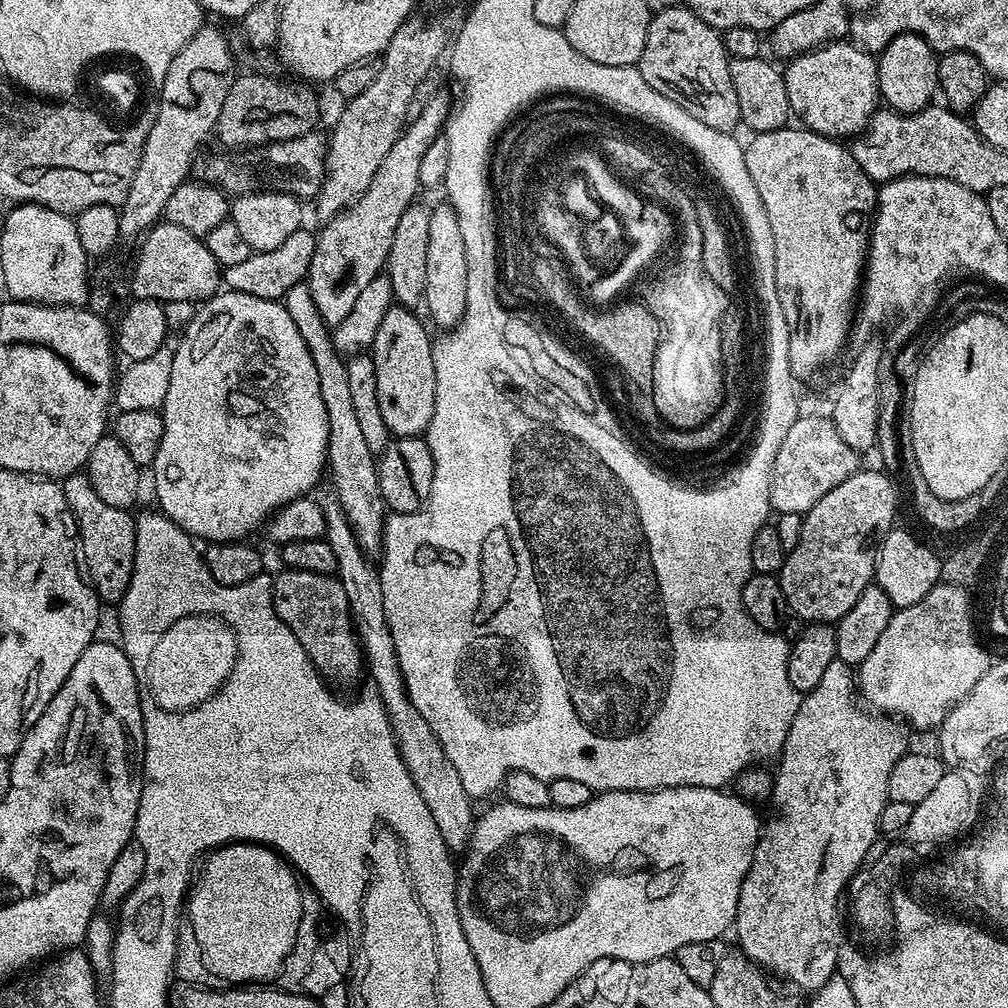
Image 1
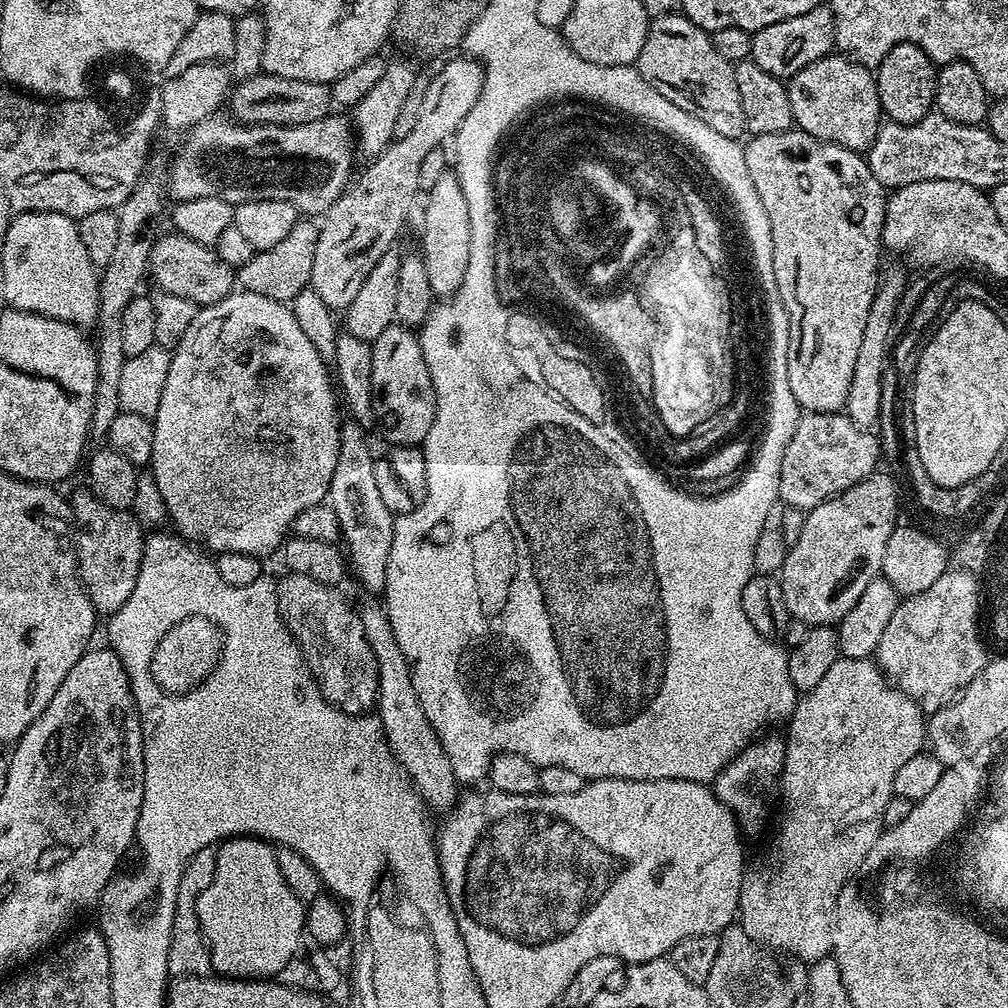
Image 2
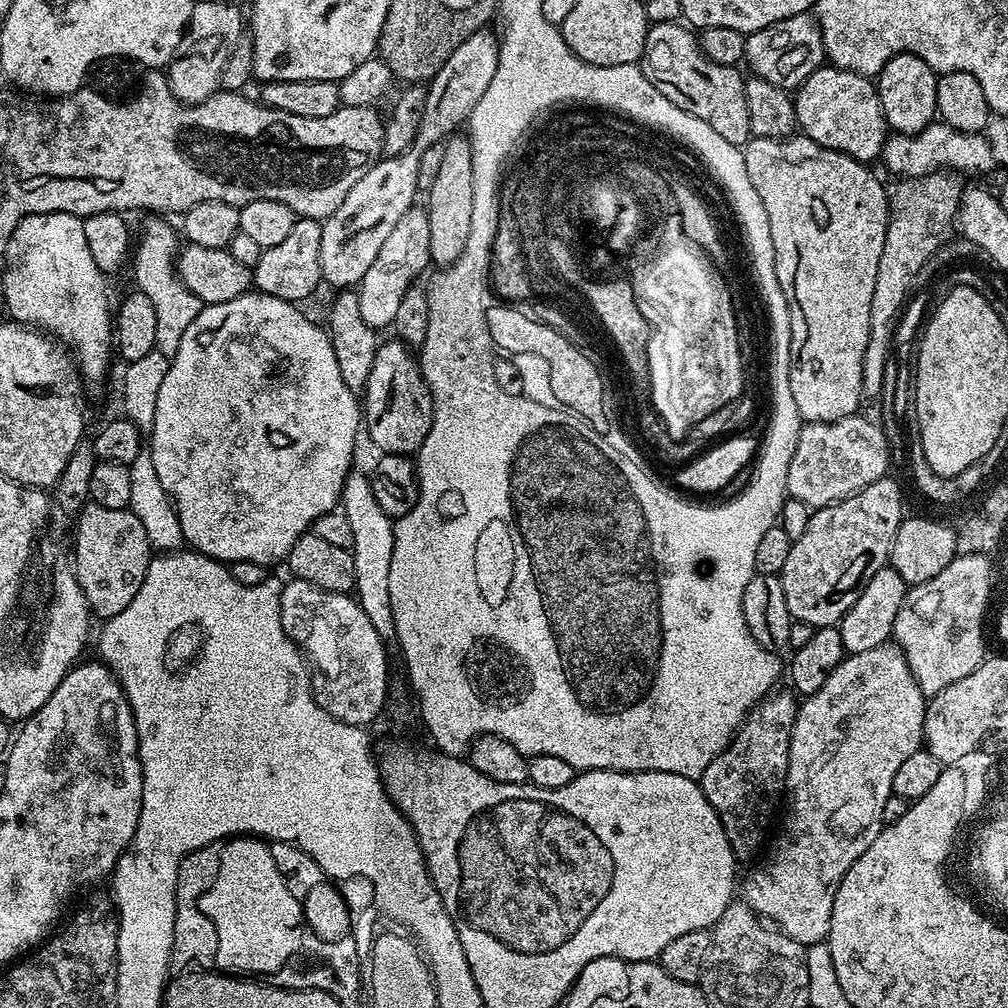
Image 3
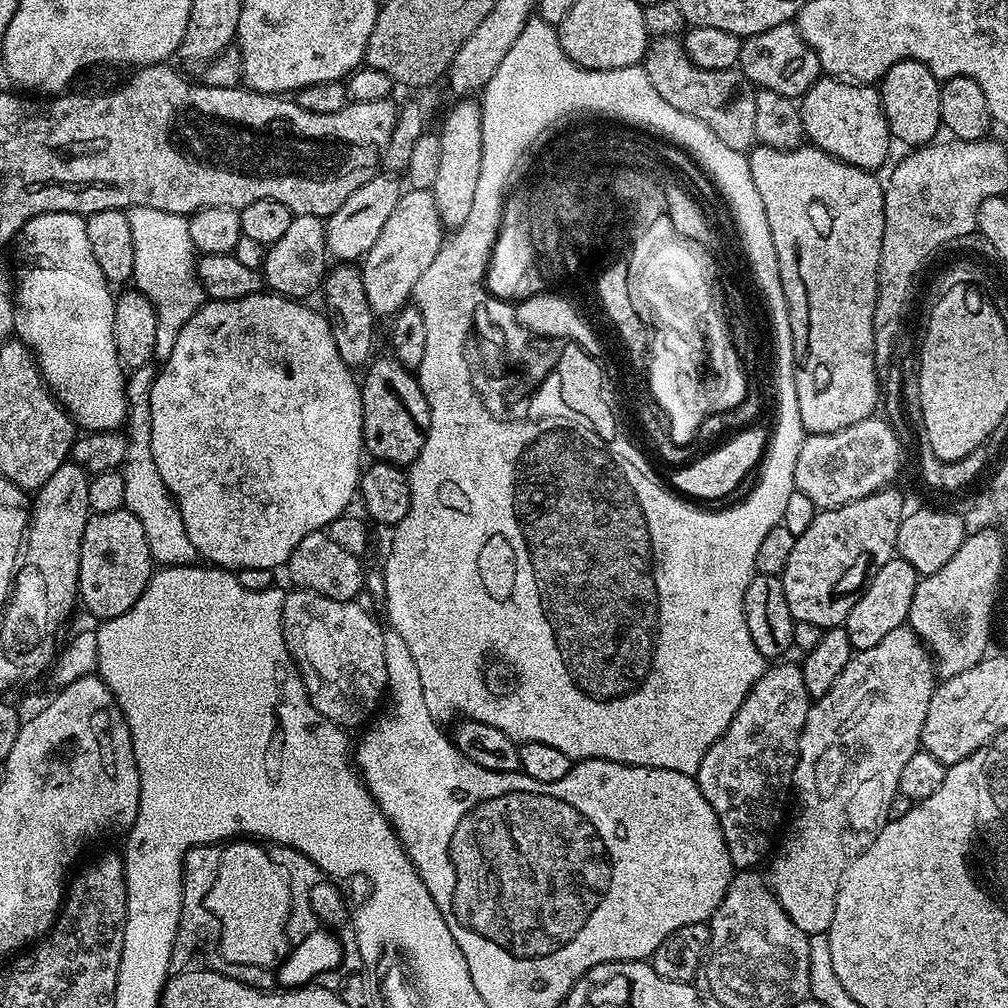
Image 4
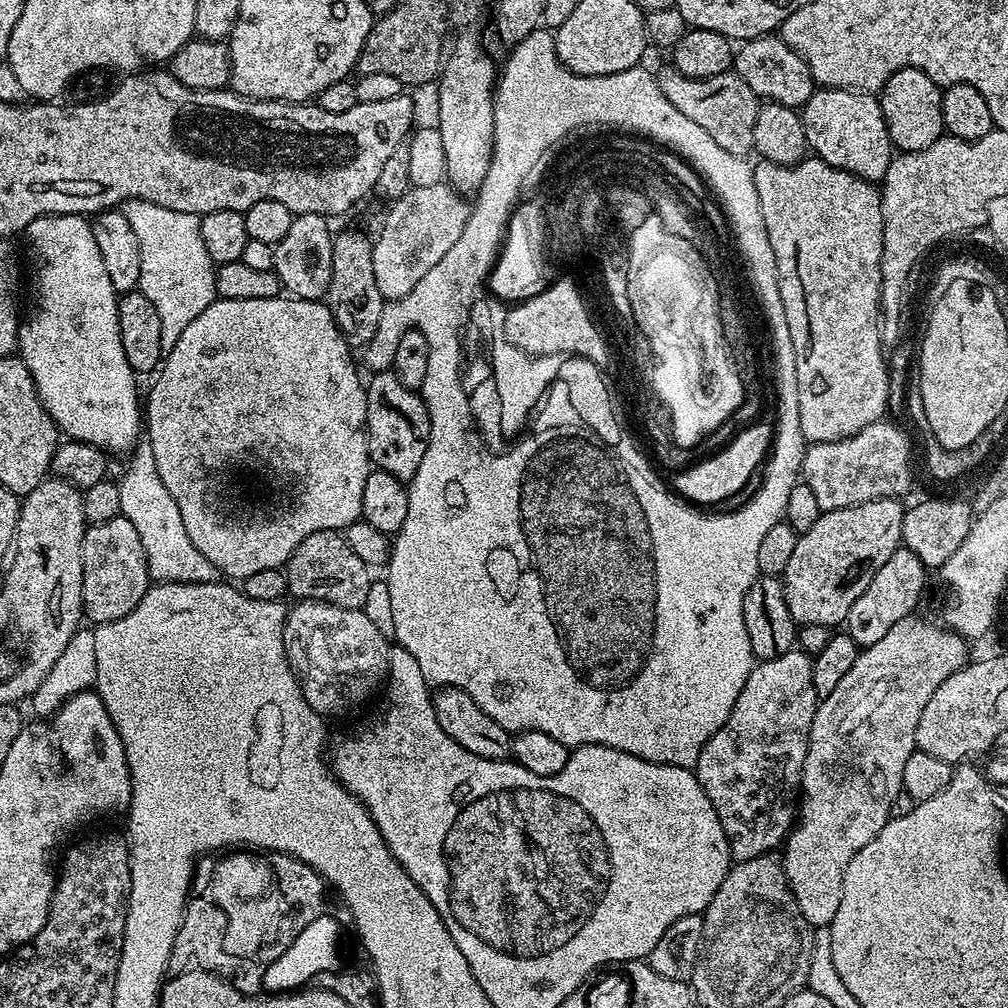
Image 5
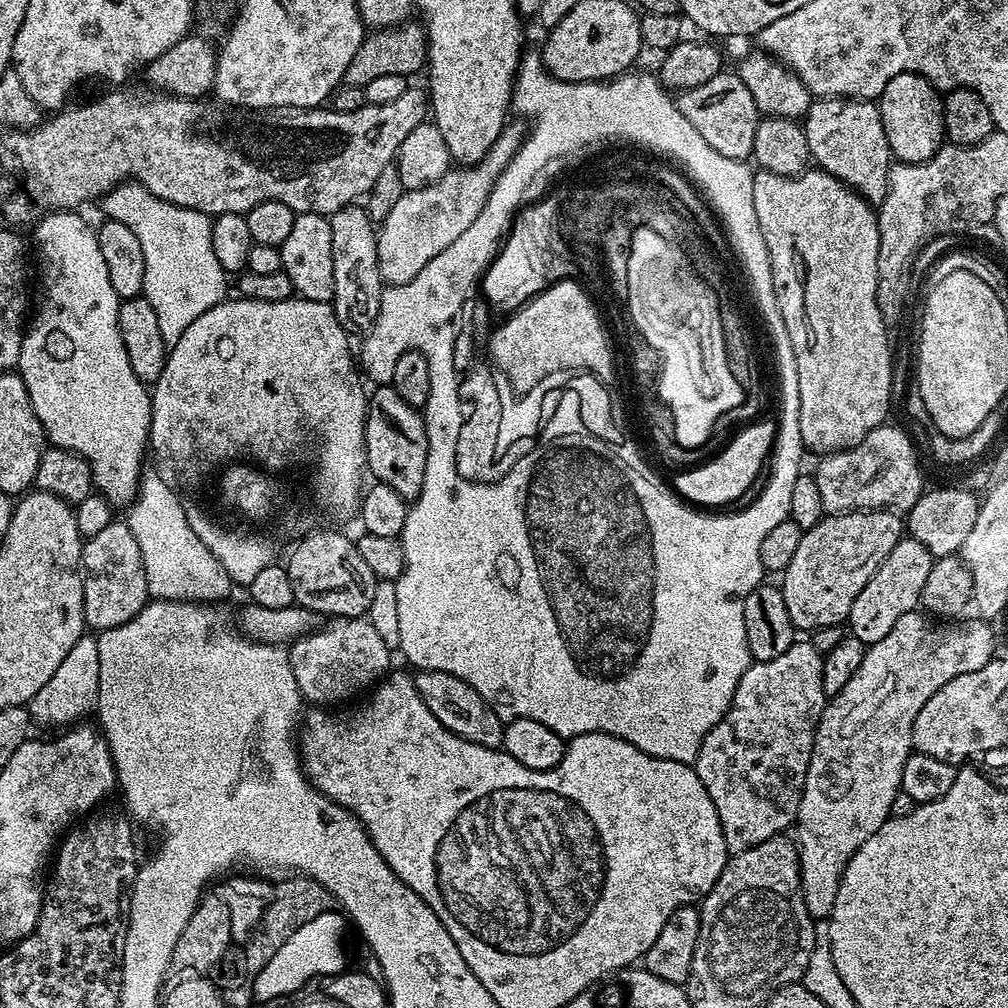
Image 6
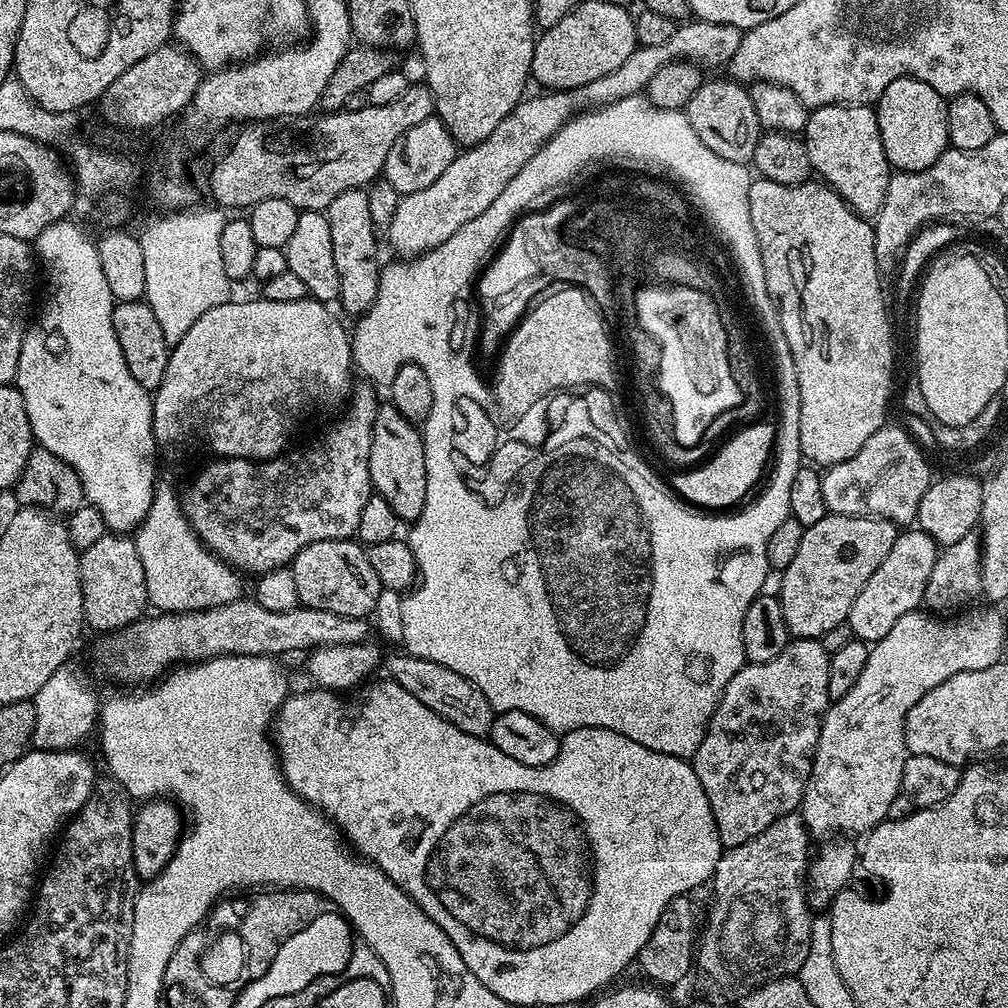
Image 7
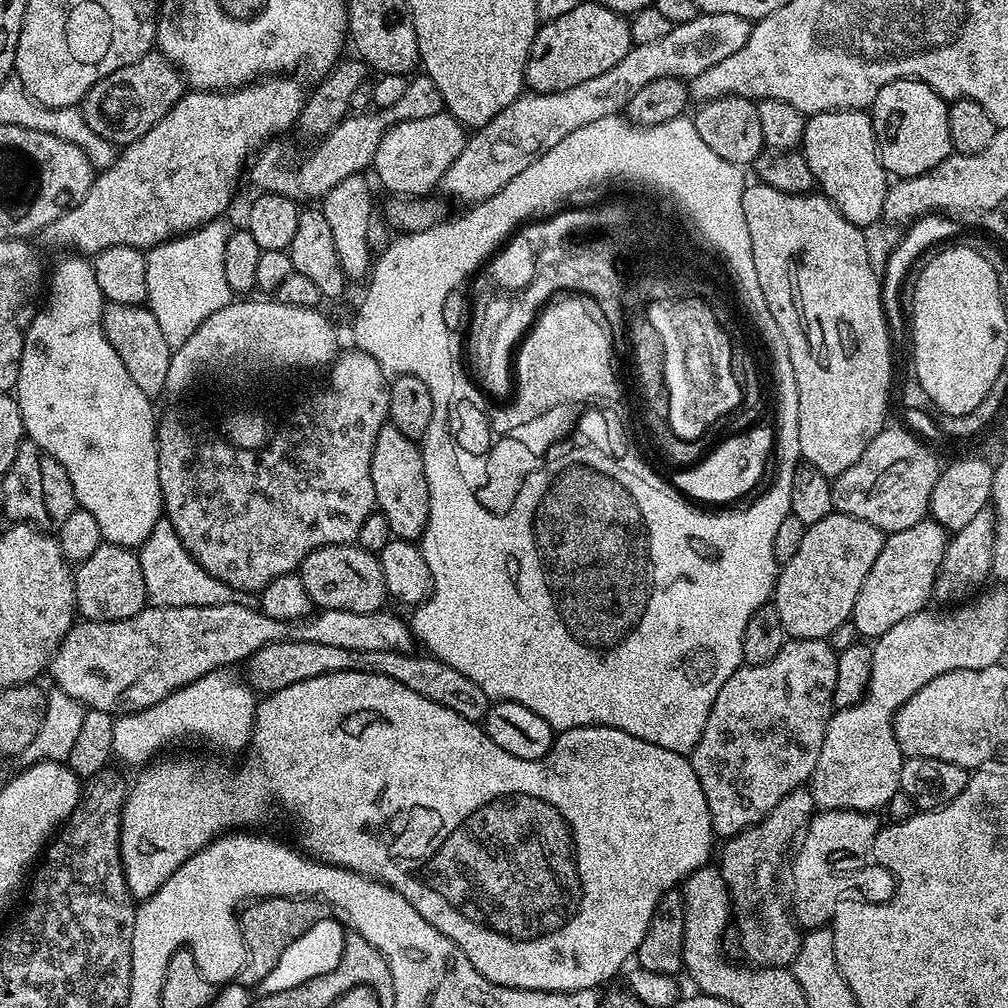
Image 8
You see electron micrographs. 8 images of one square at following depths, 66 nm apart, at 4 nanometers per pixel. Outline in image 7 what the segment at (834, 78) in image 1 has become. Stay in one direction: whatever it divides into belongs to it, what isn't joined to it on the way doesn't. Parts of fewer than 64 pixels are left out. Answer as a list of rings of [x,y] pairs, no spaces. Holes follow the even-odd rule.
[[[827,104],[811,109],[802,139],[813,173],[833,188],[853,212],[865,218],[877,216],[886,198],[890,165],[880,141],[875,111],[866,104]]]

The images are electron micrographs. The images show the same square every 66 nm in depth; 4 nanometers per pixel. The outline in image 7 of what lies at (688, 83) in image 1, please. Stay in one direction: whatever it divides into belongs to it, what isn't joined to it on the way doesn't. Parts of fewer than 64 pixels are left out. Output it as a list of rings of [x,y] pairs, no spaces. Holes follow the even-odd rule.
[[[731,78],[709,79],[698,94],[690,98],[686,115],[700,143],[730,162],[747,165],[754,154],[754,146],[758,146],[762,129],[758,122],[758,110],[754,110],[753,93],[744,88],[747,87],[743,83]]]

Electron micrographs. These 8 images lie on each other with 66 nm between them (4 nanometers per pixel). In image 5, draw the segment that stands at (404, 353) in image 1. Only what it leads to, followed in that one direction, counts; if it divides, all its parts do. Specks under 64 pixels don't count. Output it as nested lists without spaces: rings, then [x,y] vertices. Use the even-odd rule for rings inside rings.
[[[380,370],[375,375],[372,381],[367,381],[364,389],[368,459],[379,471],[410,482],[414,474],[418,474],[422,454],[426,454],[432,429],[430,414],[423,395],[417,389],[402,386],[402,382],[390,370]]]

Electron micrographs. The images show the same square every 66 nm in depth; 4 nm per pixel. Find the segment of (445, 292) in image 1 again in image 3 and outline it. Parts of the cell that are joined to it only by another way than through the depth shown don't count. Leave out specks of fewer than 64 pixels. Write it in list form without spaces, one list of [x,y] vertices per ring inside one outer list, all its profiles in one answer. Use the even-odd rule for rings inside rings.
[[[453,134],[443,141],[444,153],[438,174],[434,178],[434,186],[426,189],[428,204],[426,211],[428,214],[428,249],[432,255],[431,263],[436,266],[447,266],[462,254],[466,248],[466,238],[470,234],[470,213],[474,202],[473,170],[472,170],[472,147],[467,135]]]

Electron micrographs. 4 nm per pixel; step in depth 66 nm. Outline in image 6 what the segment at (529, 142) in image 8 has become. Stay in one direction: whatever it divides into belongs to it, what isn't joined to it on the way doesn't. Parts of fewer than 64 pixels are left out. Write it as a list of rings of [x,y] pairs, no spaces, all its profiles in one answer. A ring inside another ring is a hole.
[[[505,123],[502,134],[498,134],[494,146],[477,164],[453,167],[438,182],[425,188],[405,190],[398,202],[379,225],[376,245],[378,246],[378,270],[380,279],[385,285],[405,284],[430,262],[430,258],[438,258],[450,242],[454,242],[470,227],[474,218],[482,214],[482,206],[486,206],[486,198],[498,182],[498,178],[506,166],[514,158],[514,154],[523,144],[526,128],[520,124]]]

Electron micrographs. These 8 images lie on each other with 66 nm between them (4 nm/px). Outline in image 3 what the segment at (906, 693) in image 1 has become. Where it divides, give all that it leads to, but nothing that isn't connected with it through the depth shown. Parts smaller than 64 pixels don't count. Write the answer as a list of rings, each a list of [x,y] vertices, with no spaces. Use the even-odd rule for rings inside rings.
[[[957,556],[942,570],[942,574],[934,574],[921,584],[913,584],[909,587],[906,598],[902,602],[902,610],[898,610],[898,618],[894,618],[894,630],[892,635],[895,643],[904,652],[906,662],[923,690],[925,697],[931,698],[938,695],[950,682],[958,682],[958,678],[966,678],[986,659],[984,652],[984,616],[989,615],[990,608],[984,604],[984,596],[992,596],[987,593],[988,567],[984,559],[961,560]]]

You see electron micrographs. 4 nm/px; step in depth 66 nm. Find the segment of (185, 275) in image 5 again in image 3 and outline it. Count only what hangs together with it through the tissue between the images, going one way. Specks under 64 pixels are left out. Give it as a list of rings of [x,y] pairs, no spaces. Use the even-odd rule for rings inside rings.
[[[152,218],[152,221],[144,228],[140,236],[140,245],[134,248],[134,264],[136,260],[136,284],[135,287],[154,306],[154,342],[156,351],[172,357],[182,343],[182,334],[190,327],[190,322],[198,318],[202,307],[200,300],[190,290],[186,290],[184,283],[176,273],[176,257],[178,255],[178,243],[172,228],[167,224],[167,219]]]

